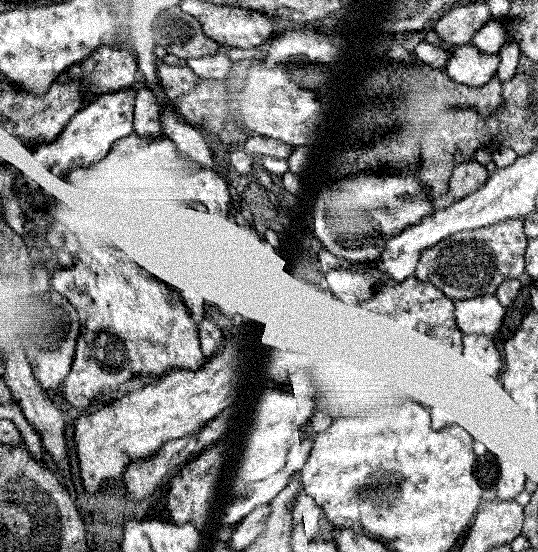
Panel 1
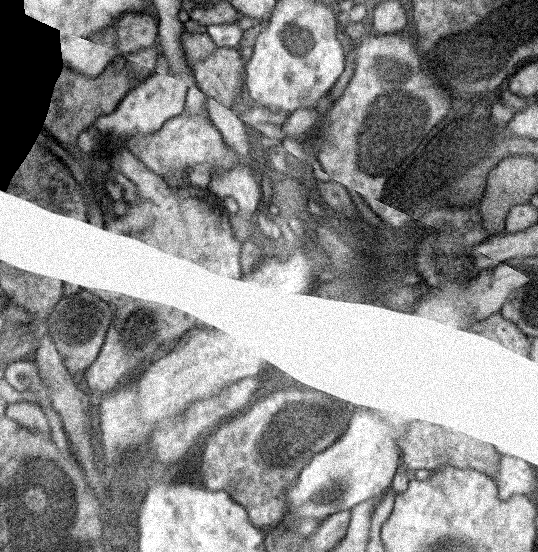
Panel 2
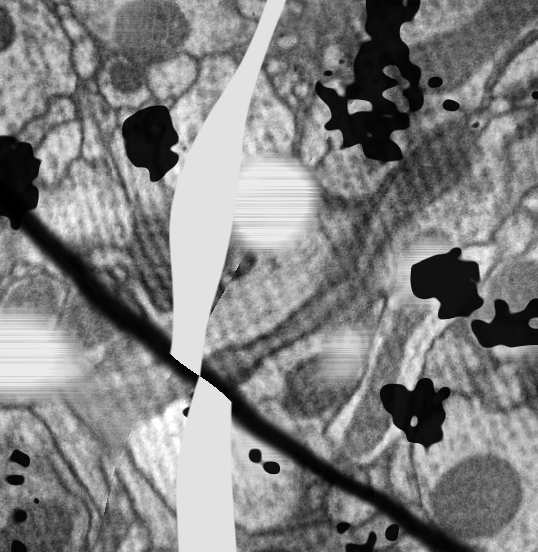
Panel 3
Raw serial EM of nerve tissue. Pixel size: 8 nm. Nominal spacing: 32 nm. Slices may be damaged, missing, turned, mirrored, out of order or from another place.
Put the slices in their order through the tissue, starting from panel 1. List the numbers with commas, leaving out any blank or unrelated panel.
1, 2, 3

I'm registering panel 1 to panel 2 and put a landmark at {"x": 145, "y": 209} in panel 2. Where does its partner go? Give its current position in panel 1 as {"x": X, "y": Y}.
{"x": 86, "y": 262}

